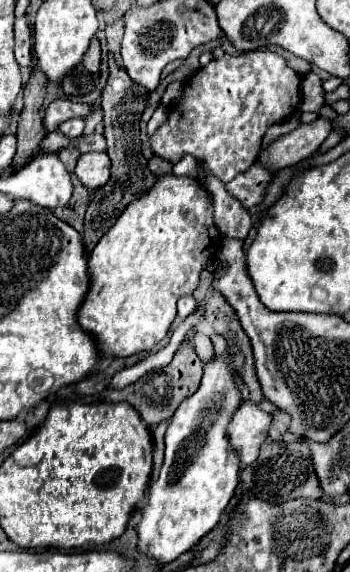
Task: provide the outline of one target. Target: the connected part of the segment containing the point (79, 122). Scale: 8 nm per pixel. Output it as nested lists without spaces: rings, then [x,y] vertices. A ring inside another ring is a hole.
[[[78,117],[78,119],[68,119],[66,123],[62,123],[60,127],[58,127],[58,131],[60,133],[64,133],[66,137],[70,137],[70,139],[74,139],[74,137],[80,137],[82,135],[82,131],[84,131],[84,117]]]

